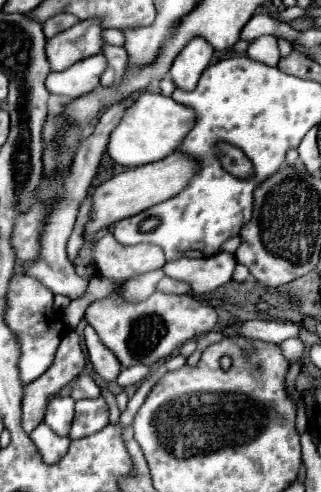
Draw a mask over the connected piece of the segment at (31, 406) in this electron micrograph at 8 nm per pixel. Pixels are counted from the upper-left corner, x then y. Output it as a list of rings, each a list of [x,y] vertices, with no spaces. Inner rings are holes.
[[[74,330],[66,332],[60,342],[60,348],[52,366],[44,376],[24,386],[24,404],[22,404],[22,428],[24,432],[32,432],[43,422],[46,414],[47,399],[57,393],[60,388],[74,379],[74,374],[80,374],[86,366],[80,338]]]

